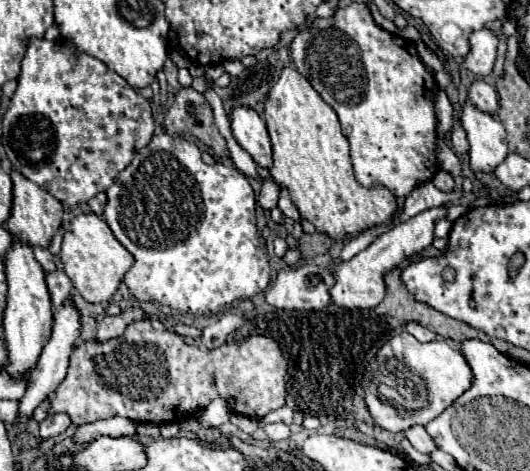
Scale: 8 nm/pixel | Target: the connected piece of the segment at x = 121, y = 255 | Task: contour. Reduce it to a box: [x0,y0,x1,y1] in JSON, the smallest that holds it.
[60,213,134,303]

